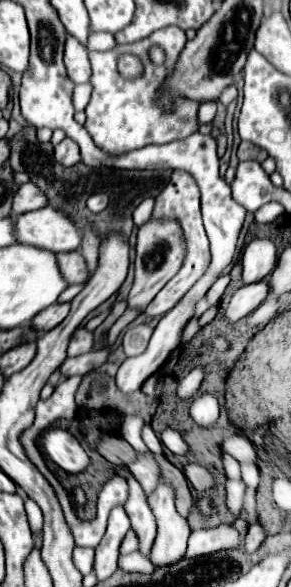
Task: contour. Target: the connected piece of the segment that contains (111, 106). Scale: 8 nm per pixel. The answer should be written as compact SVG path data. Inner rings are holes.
M165 27L161 31L155 31L149 39L137 41L135 45L115 45L109 51L91 51L89 59L87 59L87 49L81 47L81 43L77 43L77 39L67 35L65 67L67 67L67 75L71 77L71 81L73 83L87 83L87 79L91 77L91 69L93 69L93 77L91 77L93 95L91 95L91 101L85 109L85 113L87 113L85 129L89 131L89 135L93 137L97 147L101 147L105 153L123 155L127 151L133 151L133 149L139 149L145 145L163 145L163 143L171 143L177 139L185 139L199 129L199 125L197 125L199 103L181 99L181 103L177 103L177 109L173 113L165 113L165 111L157 109L157 105L155 105L157 89L163 83L163 79L167 77L167 73L175 67L175 61L177 61L181 49L185 47L185 43L187 43L187 37L185 37L183 29ZM153 45L161 47L167 53L165 63L155 65L149 59L149 49ZM121 53L133 53L133 55L141 57L141 61L145 65L145 73L141 79L127 81L119 75L117 57Z

